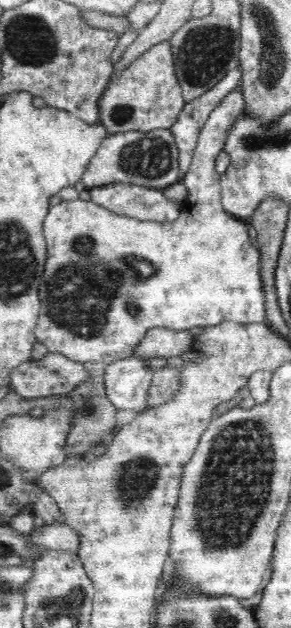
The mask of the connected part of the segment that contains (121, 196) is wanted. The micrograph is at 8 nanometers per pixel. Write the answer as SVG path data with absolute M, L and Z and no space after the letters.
M115 182L93 187L91 200L119 216L157 223L175 222L181 205L163 194L162 189Z

